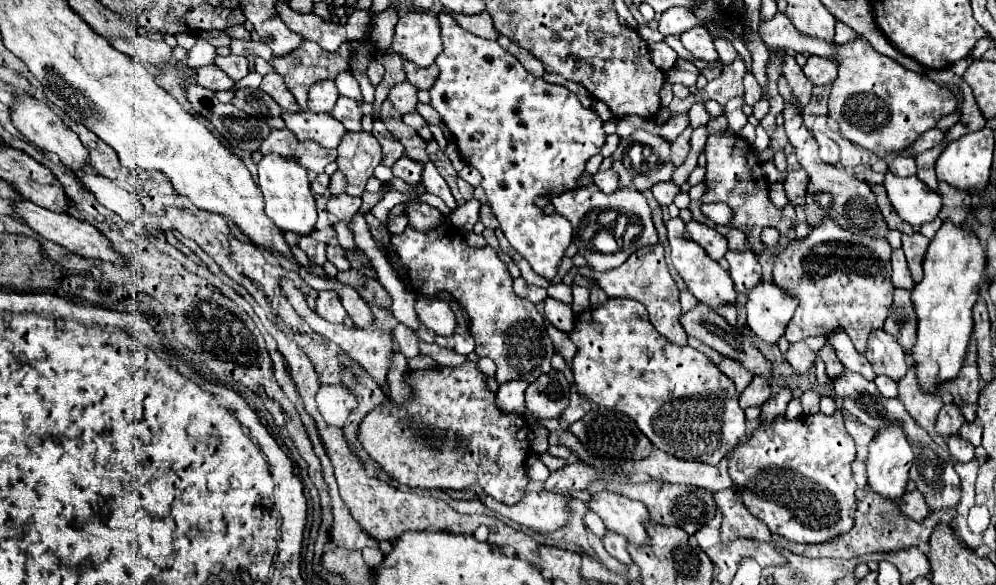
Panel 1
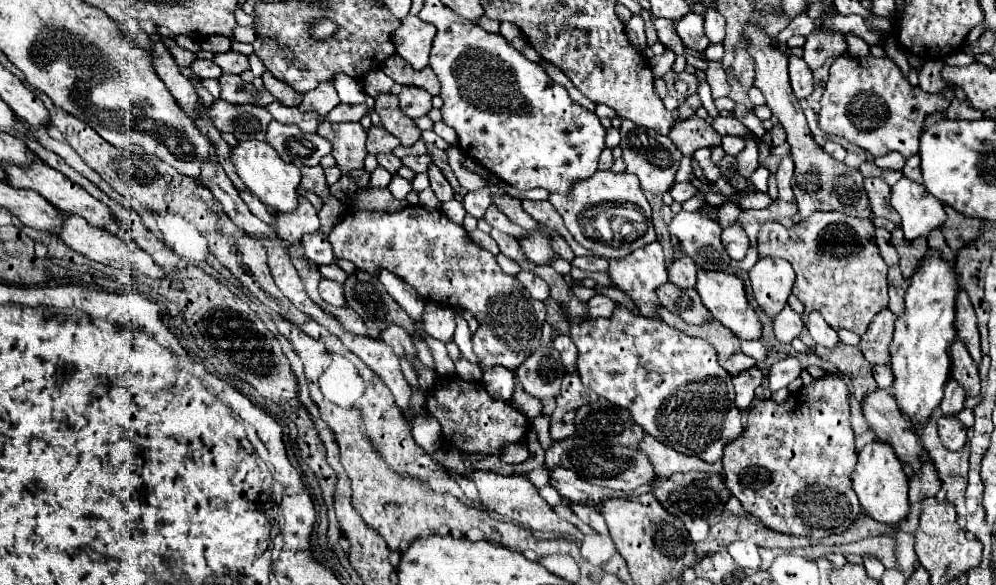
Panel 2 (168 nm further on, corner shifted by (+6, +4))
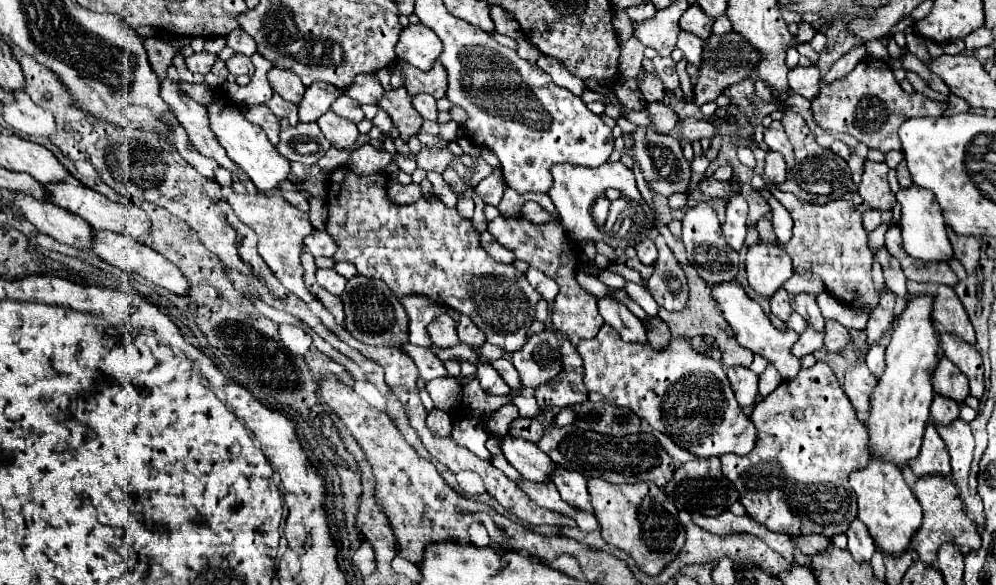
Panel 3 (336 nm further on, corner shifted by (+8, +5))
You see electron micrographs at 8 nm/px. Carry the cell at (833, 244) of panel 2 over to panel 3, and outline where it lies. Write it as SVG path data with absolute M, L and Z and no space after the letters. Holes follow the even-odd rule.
M775 186L769 188L771 194L790 211L794 219L794 233L788 243L780 243L772 231L772 223L768 219L758 219L756 229L760 233L760 241L776 243L784 247L784 253L790 255L794 263L794 273L816 275L822 279L824 289L830 297L850 309L874 309L884 291L876 291L872 281L872 253L868 249L868 237L862 227L862 215L856 211L852 201L836 199L826 205L810 205L802 203L792 193L782 193Z

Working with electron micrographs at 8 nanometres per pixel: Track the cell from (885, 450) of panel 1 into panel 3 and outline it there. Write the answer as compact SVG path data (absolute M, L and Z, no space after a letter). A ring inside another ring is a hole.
M872 457L868 467L852 471L850 485L858 497L858 519L868 527L876 547L888 555L900 555L908 549L912 533L922 523L922 507L906 485L902 471L880 457Z

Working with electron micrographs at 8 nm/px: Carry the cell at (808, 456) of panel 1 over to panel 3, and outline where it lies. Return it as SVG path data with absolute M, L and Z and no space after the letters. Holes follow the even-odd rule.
M820 361L810 369L802 367L800 373L794 379L782 381L776 391L772 391L768 397L764 397L760 403L756 403L756 407L752 409L750 419L756 427L756 445L754 445L754 449L748 455L722 455L720 457L724 477L728 481L732 481L736 485L736 489L740 491L740 503L746 507L746 513L752 515L758 523L764 523L770 531L786 533L786 535L794 535L794 537L812 535L812 533L832 537L836 533L846 533L848 525L856 519L856 495L854 495L854 491L848 483L848 475L850 475L850 471L868 465L868 461L870 461L870 443L868 443L868 429L856 419L856 411L854 411L850 399L844 395L844 389L840 387L840 381L836 379L834 371L826 363L820 363Z

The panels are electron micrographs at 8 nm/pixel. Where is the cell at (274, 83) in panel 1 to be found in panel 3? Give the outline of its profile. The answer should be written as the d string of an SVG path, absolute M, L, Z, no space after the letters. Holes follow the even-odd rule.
M272 67L268 71L268 81L270 87L274 89L274 93L278 93L282 99L290 101L290 103L300 103L302 95L304 95L304 85L300 81L300 77L296 77L290 71L280 71L276 67Z

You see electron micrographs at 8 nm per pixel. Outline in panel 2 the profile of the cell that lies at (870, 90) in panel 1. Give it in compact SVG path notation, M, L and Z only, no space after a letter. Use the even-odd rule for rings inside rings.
M844 54L838 56L830 66L830 78L820 98L822 108L818 112L818 126L830 136L840 136L852 144L866 148L872 156L900 152L904 158L910 158L918 152L918 136L922 132L924 120L934 112L946 110L948 104L950 102L942 94L928 94L918 86L912 88L892 58L872 58L872 54L868 54L866 58L850 58Z

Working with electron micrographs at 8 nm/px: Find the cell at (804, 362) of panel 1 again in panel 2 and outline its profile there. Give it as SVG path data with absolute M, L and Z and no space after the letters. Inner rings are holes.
M786 304L782 308L782 312L774 318L774 334L780 342L790 344L794 338L800 336L800 330L804 328L802 318L790 308L790 304Z

